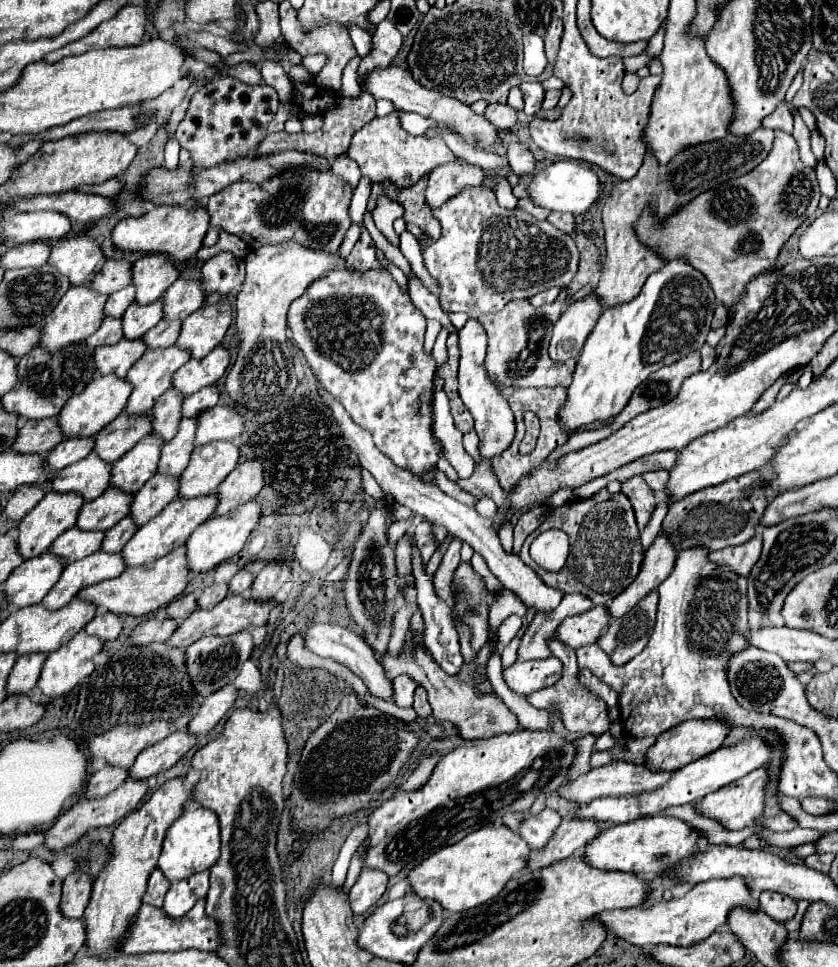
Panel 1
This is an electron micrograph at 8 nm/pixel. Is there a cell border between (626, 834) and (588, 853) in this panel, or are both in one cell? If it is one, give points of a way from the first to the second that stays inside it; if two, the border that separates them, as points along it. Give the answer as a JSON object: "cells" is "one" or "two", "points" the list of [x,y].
{"cells":"one","points":[[626,839]]}

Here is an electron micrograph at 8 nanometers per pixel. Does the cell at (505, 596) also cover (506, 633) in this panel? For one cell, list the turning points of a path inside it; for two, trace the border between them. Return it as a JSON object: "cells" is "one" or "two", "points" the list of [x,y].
{"cells":"two","points":[[496,631],[501,622],[511,614],[516,614],[523,619]]}

